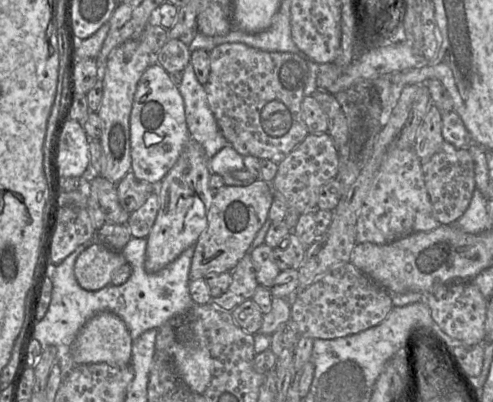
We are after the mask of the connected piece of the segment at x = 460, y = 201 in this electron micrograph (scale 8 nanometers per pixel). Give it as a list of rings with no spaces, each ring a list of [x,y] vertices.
[[[444,140],[441,149],[427,162],[423,162],[422,173],[435,217],[440,224],[454,224],[468,208],[476,189],[474,161],[468,148],[457,148]]]

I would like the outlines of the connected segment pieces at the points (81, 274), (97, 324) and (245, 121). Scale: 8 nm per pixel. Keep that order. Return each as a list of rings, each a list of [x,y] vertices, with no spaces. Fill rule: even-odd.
[[[94,243],[76,259],[75,278],[81,288],[98,291],[111,284],[112,278],[124,264],[126,259],[122,251]]]
[[[101,312],[79,331],[71,347],[76,365],[108,363],[129,365],[132,358],[132,338],[124,321],[111,312]]]
[[[237,42],[216,46],[209,57],[209,78],[204,85],[207,101],[229,145],[242,156],[251,155],[280,163],[309,134],[301,115],[308,59],[303,54],[267,52]]]

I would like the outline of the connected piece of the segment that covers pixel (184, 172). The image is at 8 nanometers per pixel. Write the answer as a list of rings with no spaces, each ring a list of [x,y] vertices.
[[[190,139],[175,165],[157,186],[160,201],[155,223],[147,238],[145,270],[156,273],[177,259],[186,249],[194,246],[207,228],[208,212],[213,195],[209,187],[212,172],[202,146]]]

